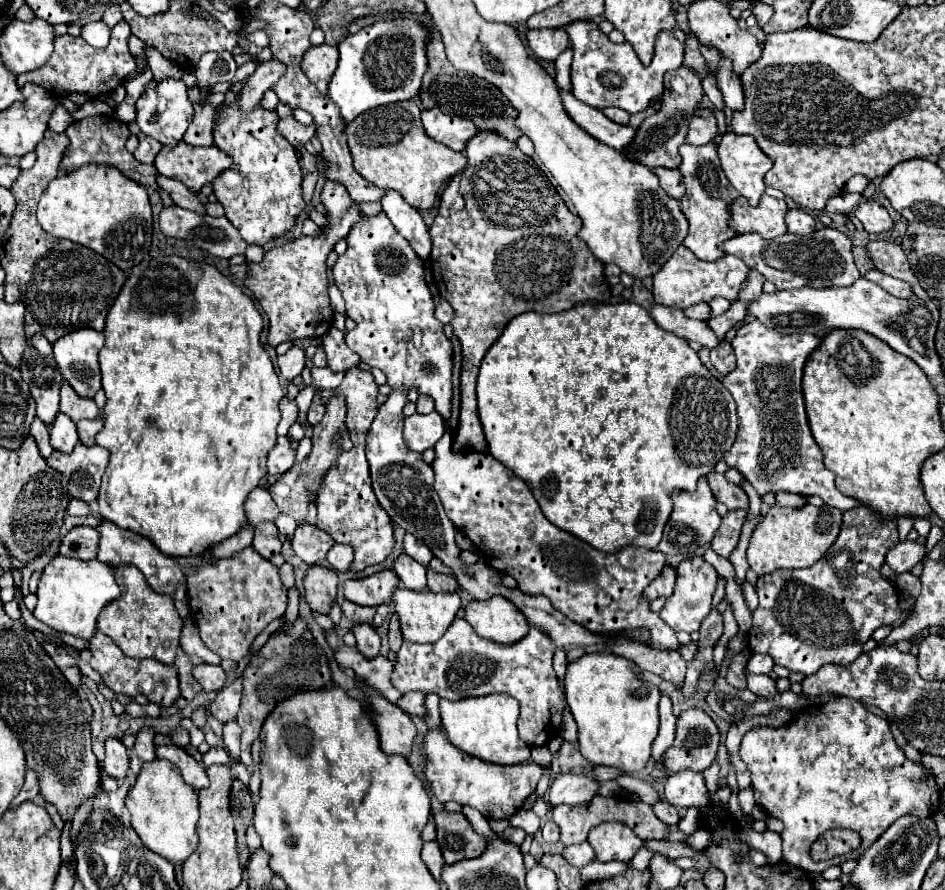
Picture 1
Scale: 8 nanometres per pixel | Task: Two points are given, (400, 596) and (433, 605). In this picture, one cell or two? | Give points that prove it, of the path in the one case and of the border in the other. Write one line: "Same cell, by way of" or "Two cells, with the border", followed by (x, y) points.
Same cell, by way of (432, 604)

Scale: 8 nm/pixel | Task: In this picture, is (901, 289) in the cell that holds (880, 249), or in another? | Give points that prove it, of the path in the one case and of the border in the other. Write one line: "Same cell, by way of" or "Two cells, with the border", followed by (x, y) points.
Two cells, with the border (874, 268), (883, 271), (885, 274), (894, 276), (895, 278), (908, 282), (911, 285), (914, 294)

